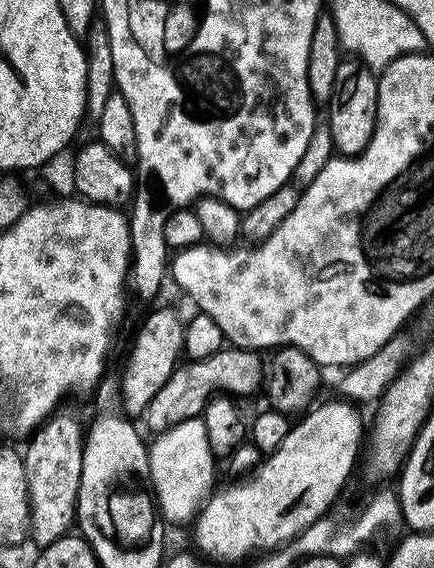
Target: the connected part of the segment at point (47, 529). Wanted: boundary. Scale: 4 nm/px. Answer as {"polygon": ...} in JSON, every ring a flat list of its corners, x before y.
{"polygon":[[52,413,32,433,36,434,27,446,27,454,22,455,23,467,27,470,27,497,31,504,29,530,33,538,41,542,40,544,57,541,72,529,76,521,85,426,82,426,73,415,59,413]]}

